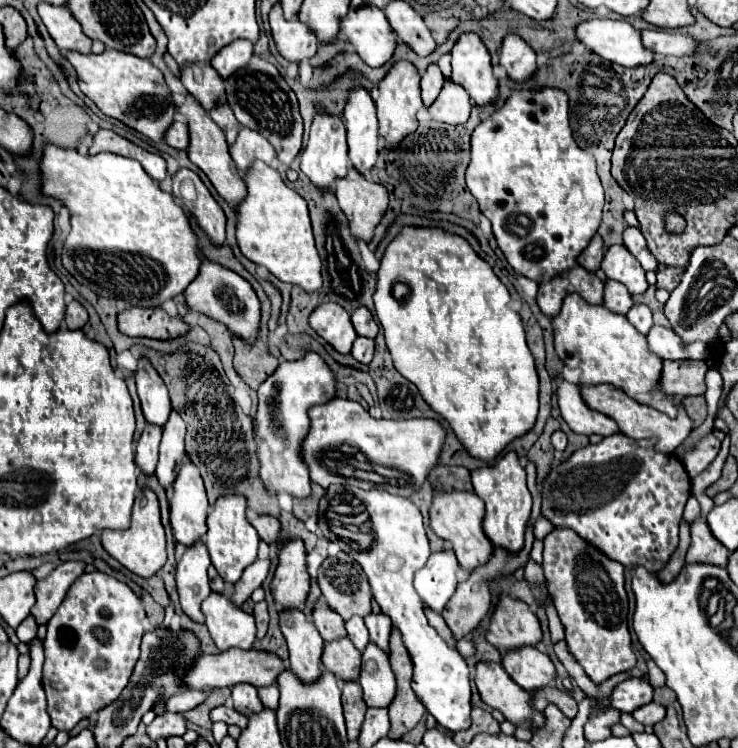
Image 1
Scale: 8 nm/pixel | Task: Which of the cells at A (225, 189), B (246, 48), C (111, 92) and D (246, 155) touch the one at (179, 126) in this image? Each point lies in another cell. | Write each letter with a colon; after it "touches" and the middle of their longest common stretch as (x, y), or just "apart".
A: touches (188, 128)
B: apart
C: touches (169, 126)
D: apart

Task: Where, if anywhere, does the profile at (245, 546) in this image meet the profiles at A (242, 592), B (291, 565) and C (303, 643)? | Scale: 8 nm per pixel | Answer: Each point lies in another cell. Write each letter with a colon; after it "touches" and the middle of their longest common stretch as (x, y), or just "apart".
A: touches (243, 571)
B: apart
C: apart

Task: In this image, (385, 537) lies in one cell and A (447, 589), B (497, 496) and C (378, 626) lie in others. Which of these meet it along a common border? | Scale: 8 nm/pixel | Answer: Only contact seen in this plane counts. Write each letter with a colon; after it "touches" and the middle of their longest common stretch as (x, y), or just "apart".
A: touches (414, 584)
B: apart
C: touches (388, 616)

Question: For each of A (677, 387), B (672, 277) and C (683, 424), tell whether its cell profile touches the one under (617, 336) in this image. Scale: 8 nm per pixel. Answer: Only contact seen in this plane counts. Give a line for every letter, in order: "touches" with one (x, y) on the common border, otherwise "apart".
A: touches (661, 389)
B: apart
C: touches (636, 400)

